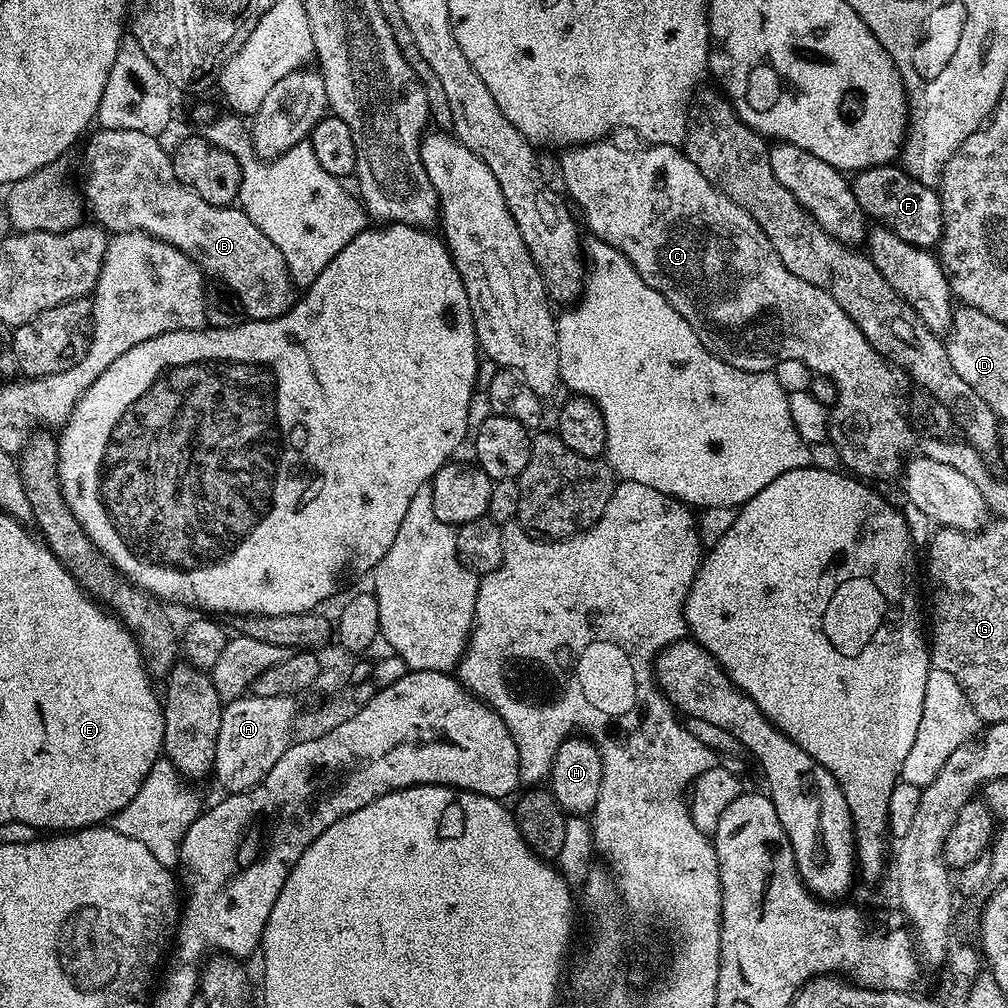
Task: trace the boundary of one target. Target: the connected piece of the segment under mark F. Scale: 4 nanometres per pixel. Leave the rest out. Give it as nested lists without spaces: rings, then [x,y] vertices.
[[[890,163],[863,168],[851,177],[850,183],[854,198],[858,198],[865,217],[872,219],[873,216],[876,222],[898,234],[898,238],[919,248],[932,250],[939,245],[944,229],[942,202],[939,191],[935,187],[927,188],[920,180],[923,179],[914,178],[913,173]]]

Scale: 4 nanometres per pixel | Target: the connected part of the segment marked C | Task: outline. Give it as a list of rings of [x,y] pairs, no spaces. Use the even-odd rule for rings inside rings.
[[[608,142],[577,144],[561,151],[564,153],[560,156],[560,176],[564,179],[565,188],[563,191],[573,205],[576,203],[580,207],[579,215],[582,220],[582,215],[584,215],[584,220],[588,223],[589,230],[592,231],[591,235],[595,239],[614,246],[622,254],[626,254],[626,258],[634,266],[634,270],[638,270],[640,283],[658,290],[658,294],[662,294],[662,298],[666,298],[666,302],[670,306],[674,306],[674,310],[678,310],[678,314],[682,314],[686,318],[686,322],[690,322],[690,326],[694,330],[694,334],[698,334],[702,346],[706,346],[708,352],[713,352],[715,356],[720,357],[730,366],[747,372],[766,372],[769,371],[770,366],[775,366],[786,358],[794,358],[807,366],[813,374],[828,376],[837,390],[836,403],[830,408],[828,440],[840,451],[840,460],[845,464],[843,467],[851,475],[863,478],[868,482],[888,480],[891,476],[899,477],[906,463],[906,457],[913,451],[911,448],[914,428],[910,420],[904,417],[904,391],[907,390],[909,384],[905,373],[872,349],[870,342],[862,334],[862,330],[858,330],[855,322],[844,315],[842,306],[838,306],[838,302],[834,302],[834,298],[830,298],[830,294],[826,290],[822,290],[818,286],[790,274],[790,270],[786,270],[782,258],[778,258],[774,246],[770,246],[770,238],[766,238],[766,234],[762,234],[762,226],[758,226],[758,222],[754,222],[754,218],[746,210],[742,210],[742,206],[738,206],[729,196],[723,196],[717,190],[716,185],[704,177],[702,170],[698,170],[698,166],[694,166],[694,162],[690,162],[690,158],[683,150],[670,144],[640,146],[644,148],[619,148],[616,144],[604,143]]]

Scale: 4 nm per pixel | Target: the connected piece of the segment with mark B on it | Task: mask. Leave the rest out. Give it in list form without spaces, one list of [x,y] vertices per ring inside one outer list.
[[[100,128],[96,130],[96,133],[94,132],[87,137],[87,140],[89,139],[88,149],[84,152],[84,164],[88,169],[84,172],[82,196],[86,201],[87,207],[90,209],[91,215],[92,212],[96,215],[93,216],[95,223],[112,234],[117,232],[148,232],[151,236],[159,238],[159,240],[170,242],[178,250],[185,252],[195,264],[200,265],[201,269],[209,277],[215,278],[219,283],[227,284],[230,291],[240,300],[240,307],[245,317],[253,320],[273,320],[292,307],[294,301],[297,299],[298,292],[288,273],[286,258],[282,254],[282,250],[278,250],[278,246],[274,246],[274,242],[270,242],[270,238],[266,238],[266,234],[262,234],[262,230],[258,230],[258,226],[254,226],[254,222],[250,222],[250,218],[241,208],[238,206],[229,206],[226,208],[210,206],[210,202],[198,198],[198,194],[194,194],[194,190],[182,186],[182,182],[178,182],[178,178],[174,174],[174,166],[172,165],[172,157],[169,149],[164,149],[159,144],[161,141],[157,137],[151,136],[150,134],[138,134],[138,130],[106,130],[105,128]]]

